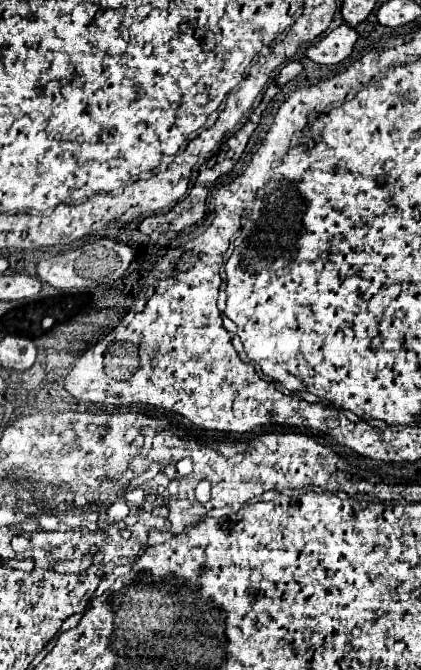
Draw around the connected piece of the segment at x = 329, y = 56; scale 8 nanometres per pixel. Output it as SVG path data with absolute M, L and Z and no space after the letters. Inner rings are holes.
M342 23L340 27L330 31L324 39L320 39L316 45L308 47L306 57L316 63L336 65L342 63L352 53L356 41L358 41L358 31L348 23Z

